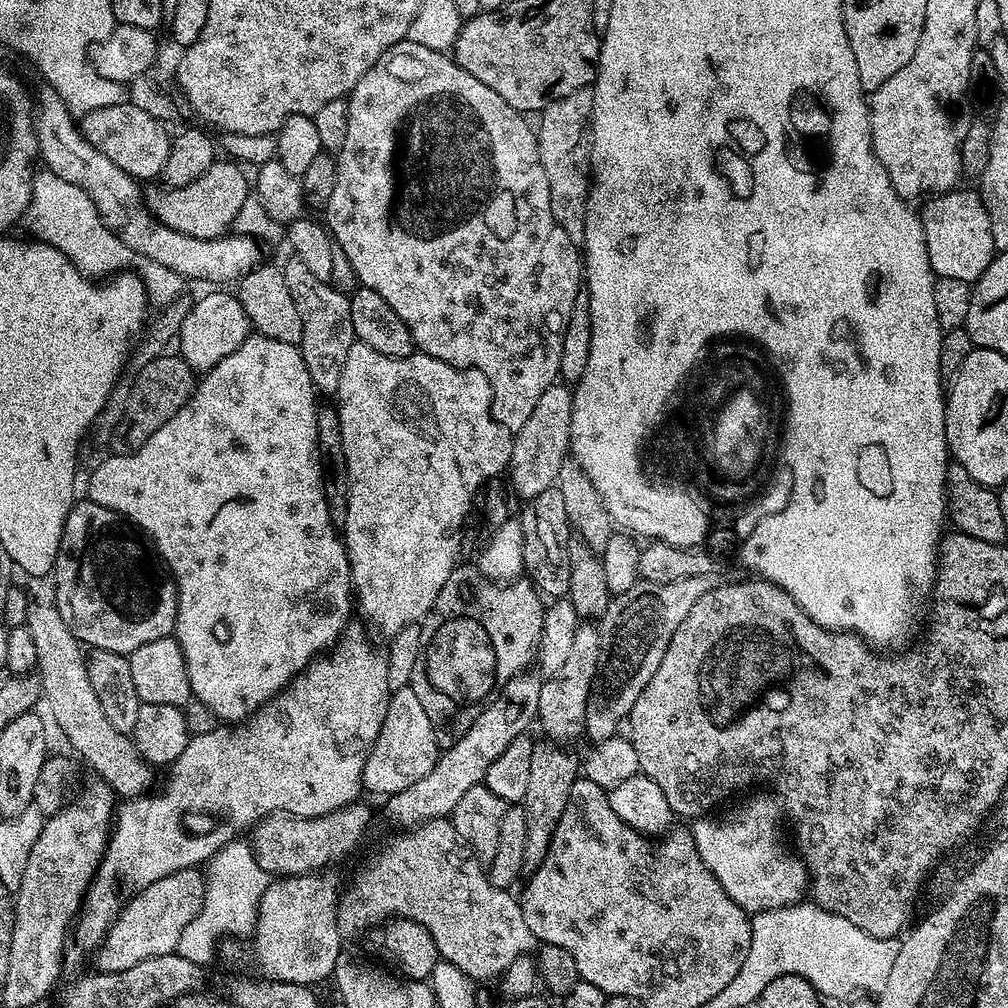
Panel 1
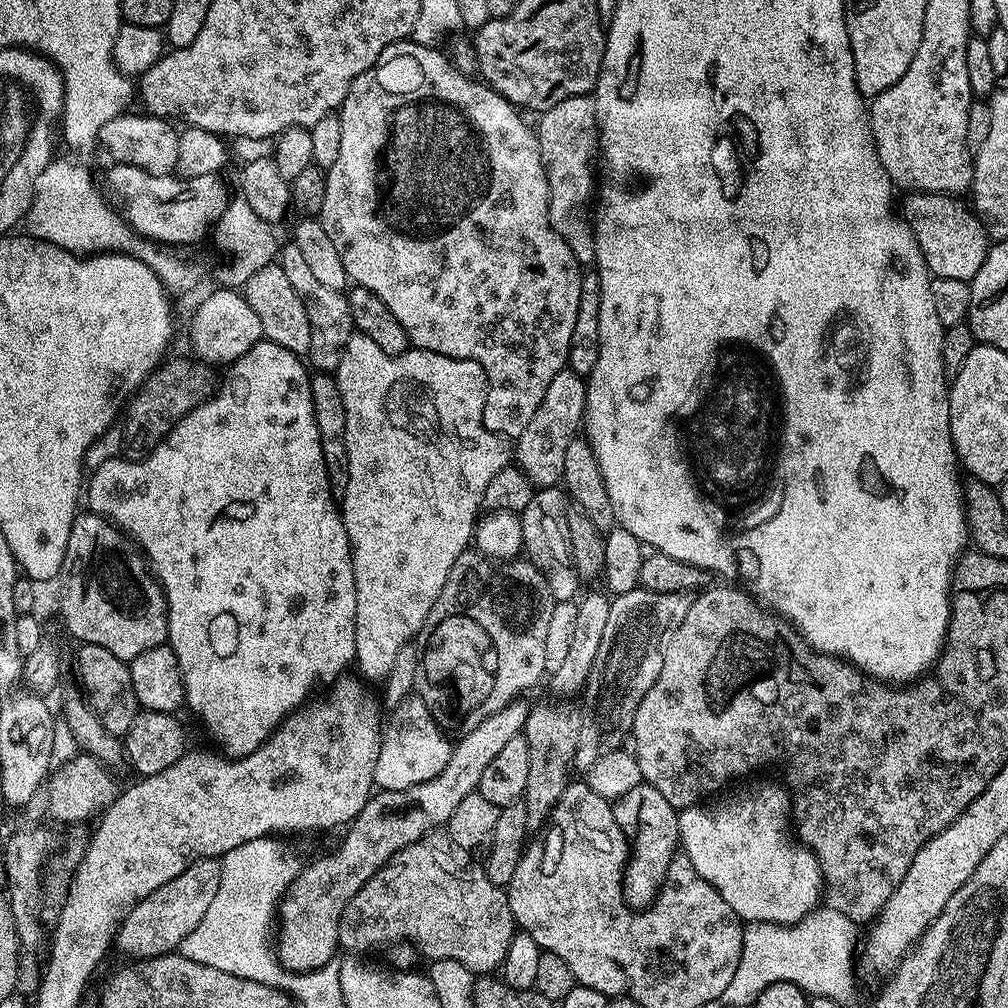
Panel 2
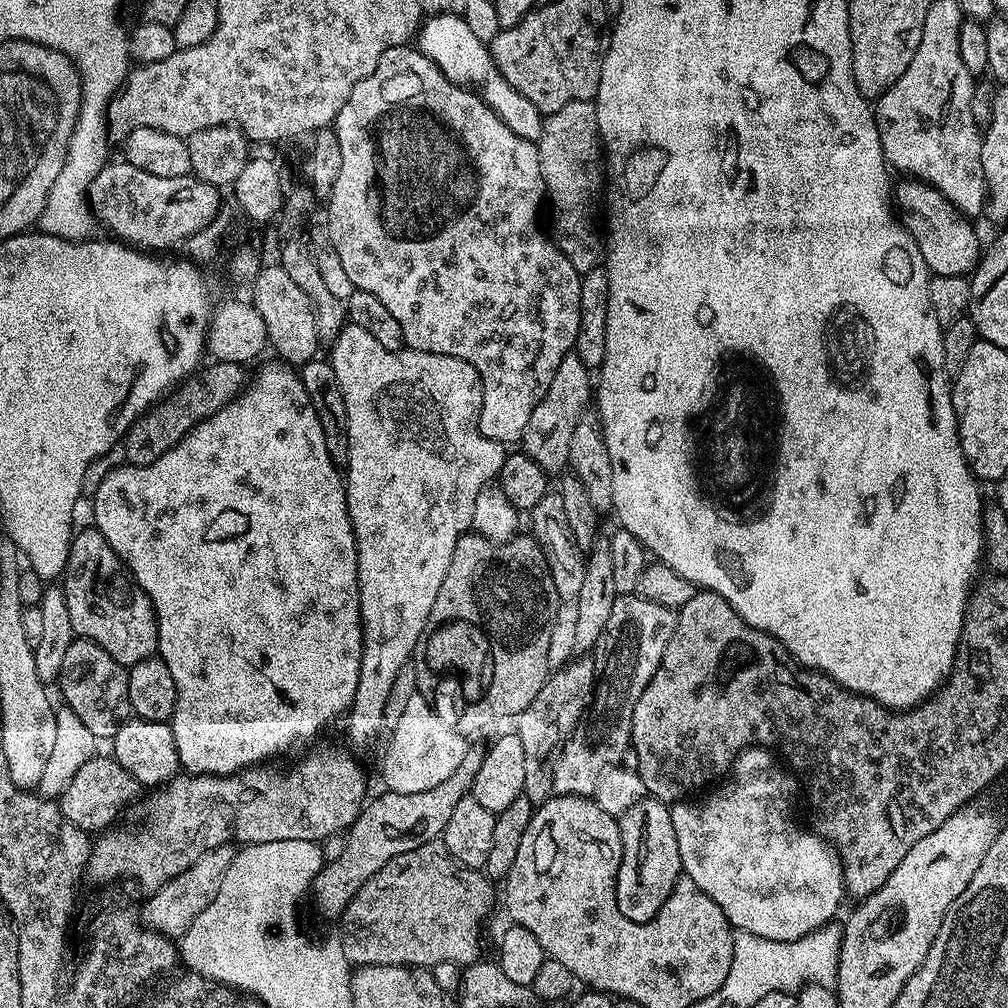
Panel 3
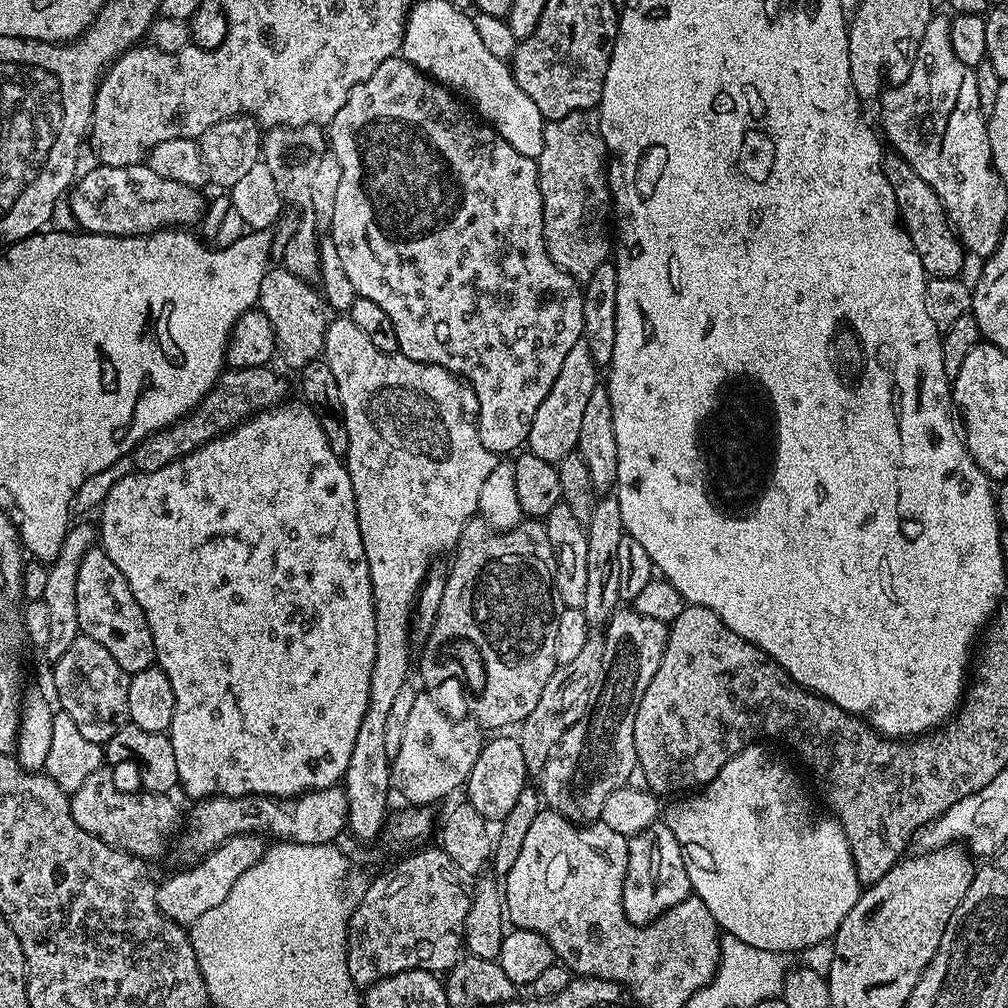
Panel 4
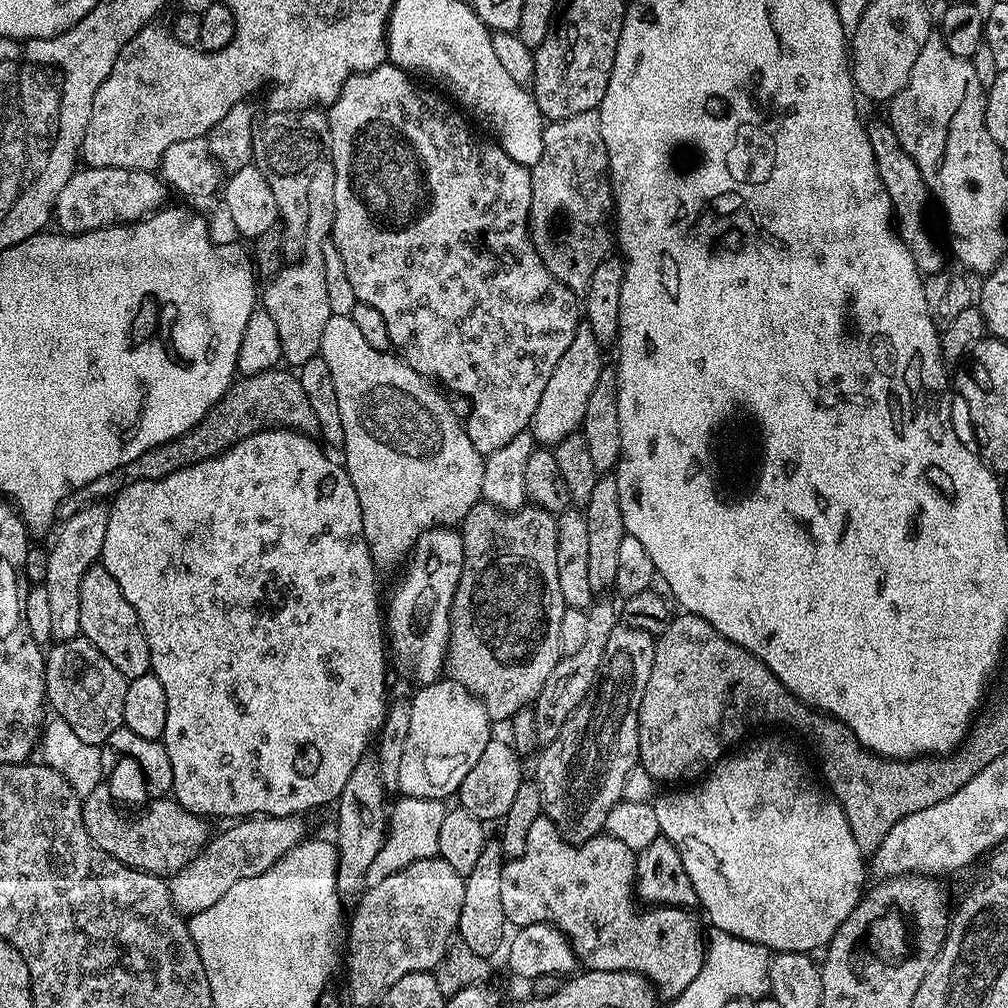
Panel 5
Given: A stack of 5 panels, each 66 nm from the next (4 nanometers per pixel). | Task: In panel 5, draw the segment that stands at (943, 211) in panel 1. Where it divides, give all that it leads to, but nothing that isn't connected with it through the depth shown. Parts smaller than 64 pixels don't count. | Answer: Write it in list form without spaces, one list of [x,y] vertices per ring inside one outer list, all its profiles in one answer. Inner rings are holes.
[[[883,119],[867,125],[870,138],[870,150],[874,150],[874,158],[878,166],[878,174],[882,178],[882,186],[886,186],[886,194],[890,194],[890,202],[894,213],[894,223],[906,242],[918,270],[922,274],[945,271],[944,252],[940,244],[928,233],[924,225],[924,207],[930,204],[930,193],[920,176],[918,166],[914,166],[914,158],[900,149],[898,138],[891,124]]]

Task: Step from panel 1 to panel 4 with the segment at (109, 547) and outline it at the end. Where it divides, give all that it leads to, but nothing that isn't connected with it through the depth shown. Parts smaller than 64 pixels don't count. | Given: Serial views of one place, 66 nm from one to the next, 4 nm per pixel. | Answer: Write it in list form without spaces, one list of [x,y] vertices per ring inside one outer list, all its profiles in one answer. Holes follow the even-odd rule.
[[[93,546],[89,548],[86,558],[82,558],[82,566],[78,566],[76,597],[78,622],[83,635],[94,638],[98,646],[106,646],[114,662],[118,662],[118,666],[130,674],[153,667],[156,651],[146,614],[142,614],[142,606],[138,606],[126,578],[122,578],[122,570],[110,562],[103,548]]]

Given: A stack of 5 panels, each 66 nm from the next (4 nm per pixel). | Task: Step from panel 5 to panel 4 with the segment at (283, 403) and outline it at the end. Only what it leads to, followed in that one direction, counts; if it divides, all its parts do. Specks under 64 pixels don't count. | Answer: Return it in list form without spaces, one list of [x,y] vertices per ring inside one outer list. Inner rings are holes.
[[[271,367],[262,368],[238,368],[235,370],[225,370],[221,372],[216,380],[216,385],[202,398],[202,402],[187,416],[180,420],[175,420],[169,428],[163,428],[157,432],[151,432],[141,444],[136,445],[130,453],[131,467],[138,472],[153,472],[162,470],[162,466],[170,466],[178,458],[190,454],[196,448],[200,448],[206,442],[210,442],[215,436],[220,436],[224,432],[229,432],[235,428],[242,420],[248,419],[249,416],[264,411],[266,408],[273,407],[285,399],[288,392],[288,384],[276,372],[271,372]]]

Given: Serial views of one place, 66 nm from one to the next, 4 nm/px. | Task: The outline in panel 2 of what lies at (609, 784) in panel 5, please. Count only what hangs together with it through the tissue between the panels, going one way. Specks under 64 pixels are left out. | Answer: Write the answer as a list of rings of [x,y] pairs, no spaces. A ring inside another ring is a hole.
[[[638,587],[626,594],[615,597],[610,606],[610,618],[606,622],[606,630],[602,633],[602,646],[598,646],[598,654],[594,658],[594,666],[588,675],[588,683],[585,684],[582,693],[584,708],[579,709],[580,733],[578,734],[578,746],[576,747],[575,767],[587,770],[598,762],[598,758],[609,750],[616,750],[620,744],[629,739],[634,714],[650,686],[658,678],[662,670],[662,658],[664,657],[664,645],[674,630],[682,626],[682,618],[686,618],[686,610],[690,610],[692,600],[689,593],[675,592],[674,594],[662,594],[651,592],[649,588]]]

